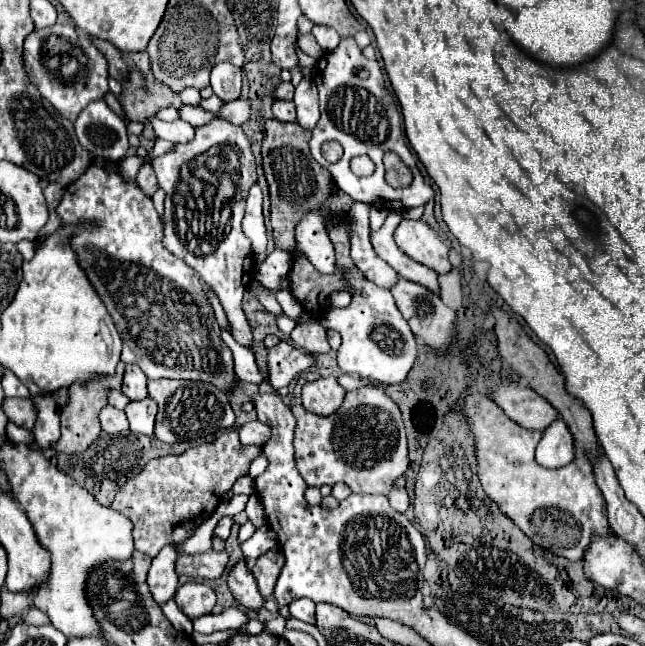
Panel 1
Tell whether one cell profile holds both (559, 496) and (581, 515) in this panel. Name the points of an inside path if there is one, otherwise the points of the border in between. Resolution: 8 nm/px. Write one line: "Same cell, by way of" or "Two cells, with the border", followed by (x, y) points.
Same cell, by way of (570, 505)

